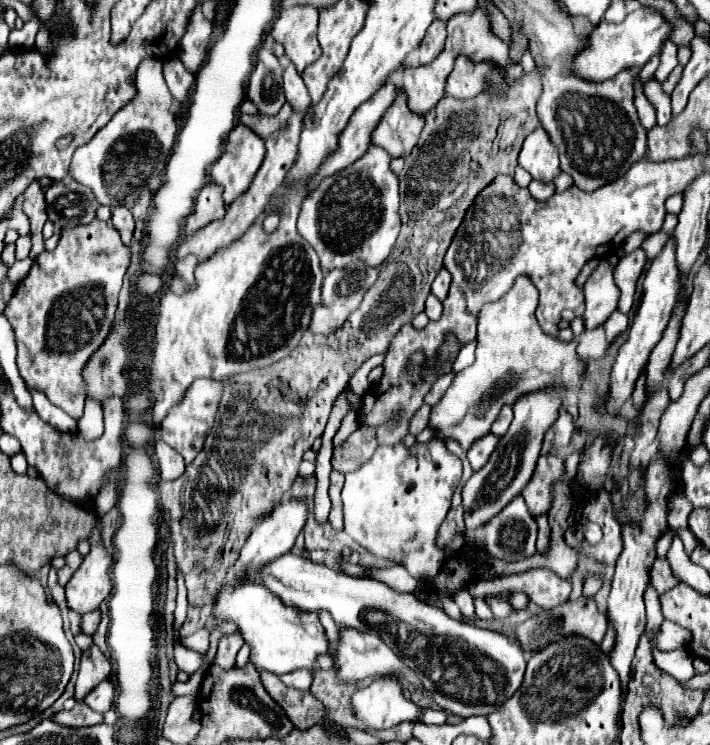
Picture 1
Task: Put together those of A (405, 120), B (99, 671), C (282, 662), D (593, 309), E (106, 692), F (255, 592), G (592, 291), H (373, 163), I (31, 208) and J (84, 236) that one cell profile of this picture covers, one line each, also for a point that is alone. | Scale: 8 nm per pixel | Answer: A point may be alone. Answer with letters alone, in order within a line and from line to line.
A
B
C F
D G
E
H
I
J

